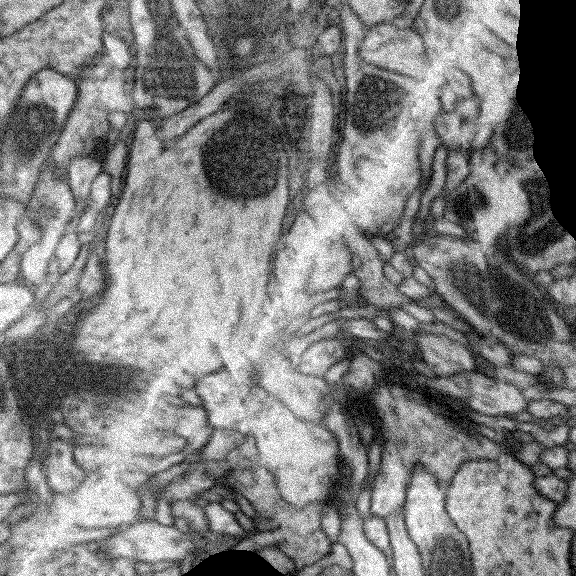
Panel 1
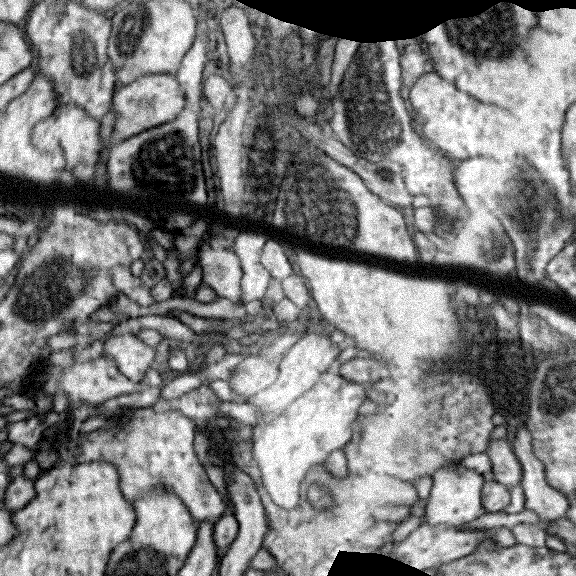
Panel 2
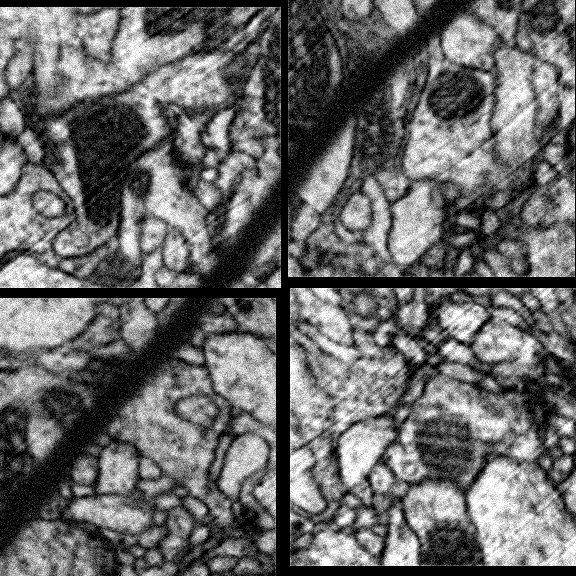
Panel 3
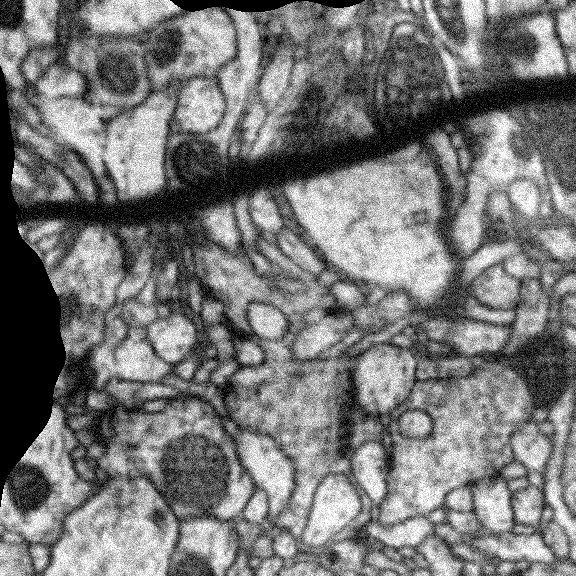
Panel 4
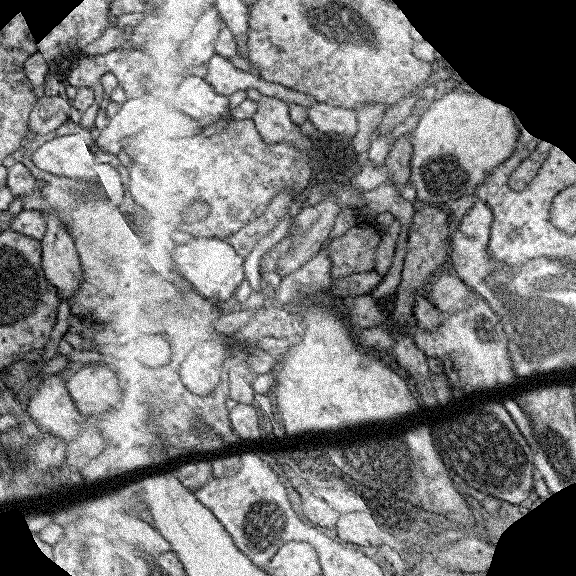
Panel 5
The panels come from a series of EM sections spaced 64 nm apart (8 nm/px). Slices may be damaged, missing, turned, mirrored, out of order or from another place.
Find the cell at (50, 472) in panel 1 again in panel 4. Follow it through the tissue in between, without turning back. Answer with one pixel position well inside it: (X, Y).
(530, 446)

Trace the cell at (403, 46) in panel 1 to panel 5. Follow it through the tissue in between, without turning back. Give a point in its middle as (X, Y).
(298, 564)

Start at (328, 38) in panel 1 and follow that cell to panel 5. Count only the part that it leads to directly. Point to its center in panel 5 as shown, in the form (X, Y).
(317, 510)

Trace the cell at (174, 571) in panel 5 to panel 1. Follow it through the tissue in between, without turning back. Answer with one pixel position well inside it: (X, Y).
(456, 164)

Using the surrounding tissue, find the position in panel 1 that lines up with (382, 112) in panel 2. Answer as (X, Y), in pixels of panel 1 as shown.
(158, 66)

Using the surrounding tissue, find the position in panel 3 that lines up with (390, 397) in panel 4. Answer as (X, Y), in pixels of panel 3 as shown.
(233, 388)

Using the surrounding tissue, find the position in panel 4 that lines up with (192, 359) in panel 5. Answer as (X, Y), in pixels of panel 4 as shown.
(286, 292)

